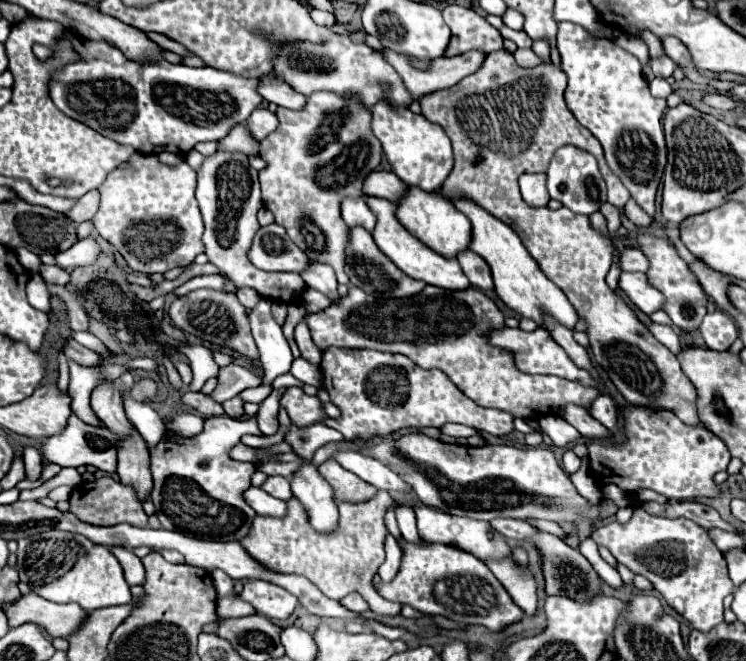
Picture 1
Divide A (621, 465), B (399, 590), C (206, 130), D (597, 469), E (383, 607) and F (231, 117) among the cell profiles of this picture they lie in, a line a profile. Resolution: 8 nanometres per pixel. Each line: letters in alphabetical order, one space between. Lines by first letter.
A D
B
C F
E

